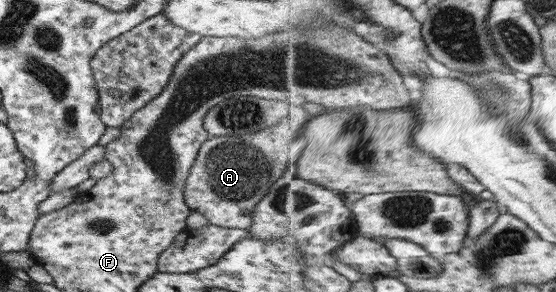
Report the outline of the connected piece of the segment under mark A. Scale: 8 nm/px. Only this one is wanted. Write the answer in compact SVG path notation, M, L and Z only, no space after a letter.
M289 117L283 123L263 128L258 132L247 132L238 137L210 136L199 148L196 160L191 166L184 187L184 200L192 211L205 215L210 224L229 229L250 229L255 206L271 189L273 182L279 179L287 169L292 169L295 154L303 141L304 123Z

